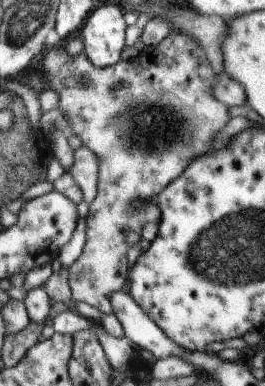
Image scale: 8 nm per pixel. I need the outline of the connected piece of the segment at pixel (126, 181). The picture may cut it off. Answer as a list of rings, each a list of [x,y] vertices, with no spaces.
[[[173,31],[166,37],[165,41],[162,41],[160,45],[154,45],[151,47],[144,46],[140,51],[140,55],[131,61],[120,61],[117,65],[111,67],[97,67],[93,62],[90,62],[86,51],[83,50],[78,57],[72,57],[68,55],[62,48],[53,48],[53,45],[46,45],[46,53],[41,61],[41,70],[43,71],[44,79],[46,79],[46,85],[49,89],[56,91],[58,95],[58,109],[62,112],[62,115],[68,118],[68,126],[72,132],[77,135],[82,144],[86,147],[90,147],[98,157],[100,157],[100,173],[98,173],[98,194],[94,201],[89,204],[89,214],[86,216],[88,220],[88,233],[86,233],[86,246],[84,247],[82,256],[74,265],[70,267],[70,285],[73,301],[89,304],[99,310],[102,315],[114,314],[114,293],[120,292],[126,281],[129,281],[128,272],[128,249],[134,244],[140,244],[143,238],[143,232],[145,231],[147,222],[146,219],[150,217],[144,217],[142,212],[134,211],[134,201],[138,199],[150,199],[165,192],[168,185],[173,184],[178,177],[181,177],[187,169],[198,159],[198,157],[206,157],[208,153],[216,153],[218,150],[213,148],[213,139],[228,125],[228,121],[232,118],[228,115],[228,108],[224,103],[218,101],[212,93],[212,87],[216,85],[216,73],[212,69],[206,53],[200,49],[200,45],[190,37],[190,35],[182,35],[178,31]]]

